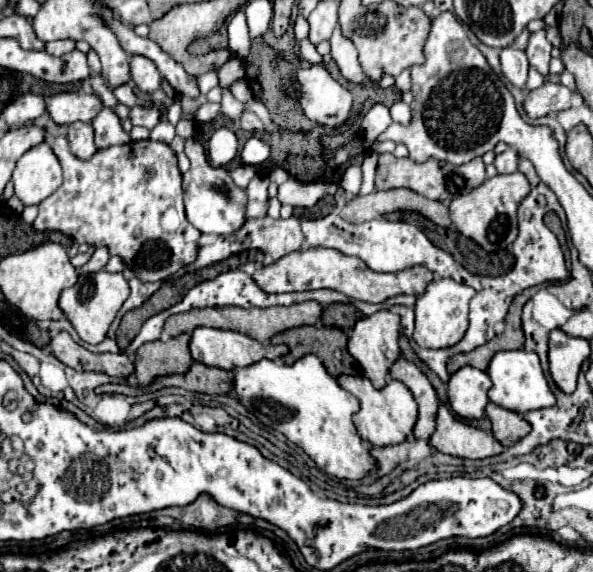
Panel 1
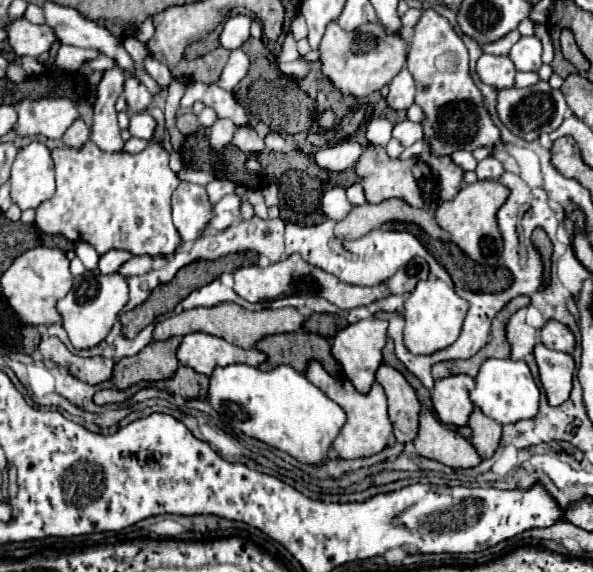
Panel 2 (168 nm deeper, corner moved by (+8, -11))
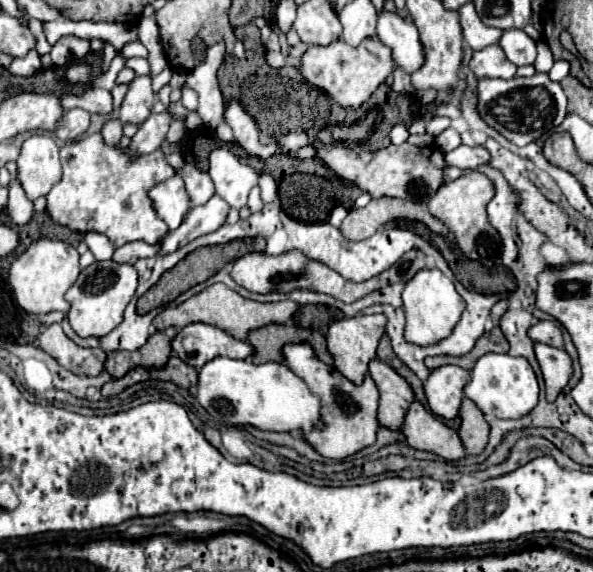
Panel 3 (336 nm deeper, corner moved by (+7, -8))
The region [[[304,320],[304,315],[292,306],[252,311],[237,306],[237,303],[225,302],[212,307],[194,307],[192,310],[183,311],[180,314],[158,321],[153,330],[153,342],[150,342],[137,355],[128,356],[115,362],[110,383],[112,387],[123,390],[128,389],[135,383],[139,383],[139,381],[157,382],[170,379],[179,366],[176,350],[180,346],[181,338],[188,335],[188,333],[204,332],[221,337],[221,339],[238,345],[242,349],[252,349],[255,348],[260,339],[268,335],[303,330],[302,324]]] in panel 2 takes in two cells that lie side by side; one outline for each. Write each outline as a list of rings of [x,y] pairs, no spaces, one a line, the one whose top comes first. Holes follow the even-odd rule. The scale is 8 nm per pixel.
[[[225,302],[219,303],[212,307],[194,307],[189,311],[183,311],[180,314],[172,315],[167,319],[158,321],[154,327],[153,341],[165,341],[170,337],[183,338],[188,333],[204,332],[216,337],[221,337],[228,341],[242,347],[242,349],[255,348],[256,343],[274,334],[285,334],[289,332],[298,332],[303,330],[302,324],[305,317],[295,309],[295,307],[288,306],[278,309],[266,308],[258,311],[245,309],[237,306],[237,303]]]
[[[178,337],[153,341],[137,355],[118,360],[110,381],[112,387],[123,390],[139,381],[170,379],[179,366],[176,350],[180,343],[181,338]]]

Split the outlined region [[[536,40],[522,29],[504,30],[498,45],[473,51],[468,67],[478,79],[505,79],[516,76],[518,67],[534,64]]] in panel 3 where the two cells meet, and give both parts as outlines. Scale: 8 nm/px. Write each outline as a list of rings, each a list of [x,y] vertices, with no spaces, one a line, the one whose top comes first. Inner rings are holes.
[[[522,29],[504,30],[498,46],[517,67],[532,65],[537,57],[536,40],[532,40]]]
[[[492,45],[480,51],[473,51],[468,67],[478,79],[505,79],[516,76],[518,67],[507,59],[501,46]]]

